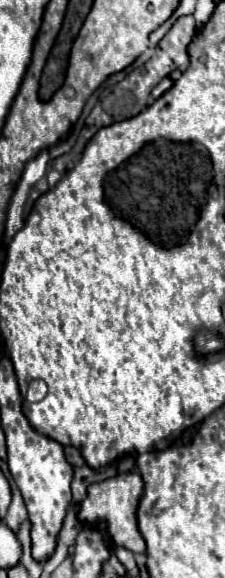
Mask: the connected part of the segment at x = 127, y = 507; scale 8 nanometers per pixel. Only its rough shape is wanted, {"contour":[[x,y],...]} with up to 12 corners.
{"contour":[[139,473],[87,489],[79,521],[105,521],[111,539],[145,553],[137,527]]}

